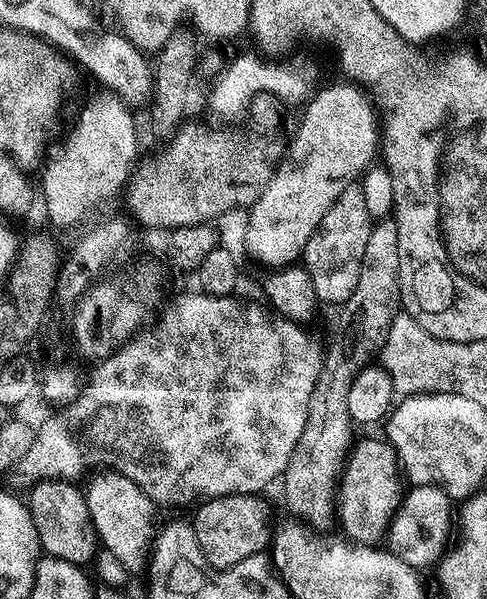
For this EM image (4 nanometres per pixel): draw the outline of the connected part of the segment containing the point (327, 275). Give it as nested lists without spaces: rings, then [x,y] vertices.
[[[353,186],[332,203],[322,222],[314,230],[310,242],[306,242],[302,267],[314,282],[314,294],[321,305],[343,306],[358,286],[358,274],[362,274],[362,258],[366,254],[366,242],[370,242],[373,217],[366,210],[366,194],[363,187]]]

